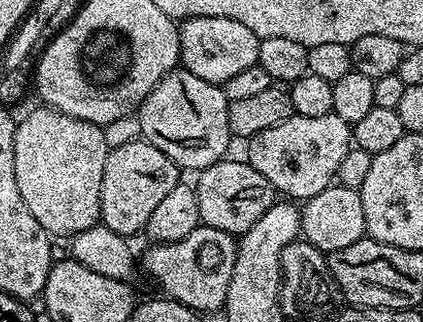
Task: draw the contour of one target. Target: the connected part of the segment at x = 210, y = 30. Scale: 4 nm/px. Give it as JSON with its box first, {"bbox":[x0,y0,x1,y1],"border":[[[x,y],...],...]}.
{"bbox":[179,16,260,86],"border":[[[189,16],[179,21],[180,29],[180,64],[190,74],[198,74],[211,84],[223,86],[227,80],[247,70],[249,66],[258,64],[258,46],[260,37],[250,30],[250,26],[242,26],[242,22],[234,22],[234,18],[210,18],[209,16]]]}

